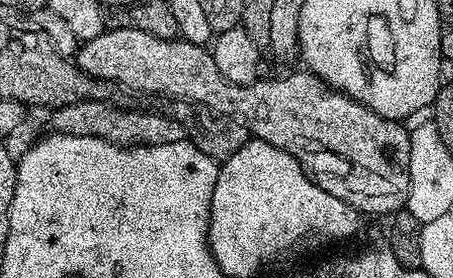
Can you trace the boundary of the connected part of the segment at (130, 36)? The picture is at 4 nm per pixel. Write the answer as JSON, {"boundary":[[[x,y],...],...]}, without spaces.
{"boundary":[[[128,26],[110,27],[95,38],[84,41],[76,50],[75,63],[94,81],[106,80],[109,84],[118,84],[129,92],[142,92],[145,96],[169,96],[170,101],[189,100],[192,104],[207,106],[221,116],[231,116],[234,120],[242,121],[256,139],[276,148],[293,150],[296,149],[297,140],[306,140],[309,143],[306,145],[314,149],[326,148],[329,152],[339,154],[342,160],[351,162],[354,168],[367,170],[370,178],[380,187],[399,198],[404,198],[409,192],[410,129],[404,128],[404,123],[375,114],[308,70],[293,72],[290,76],[277,76],[274,80],[258,78],[254,84],[233,84],[219,74],[219,66],[215,66],[215,58],[208,47],[192,44],[184,38],[164,40],[150,32]]]}

